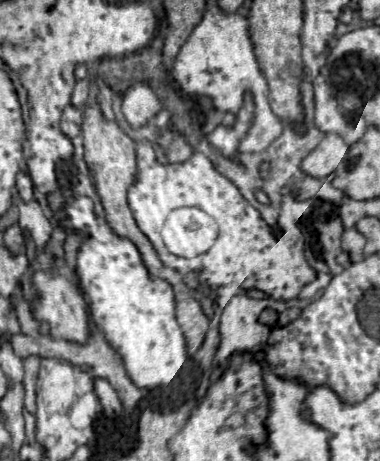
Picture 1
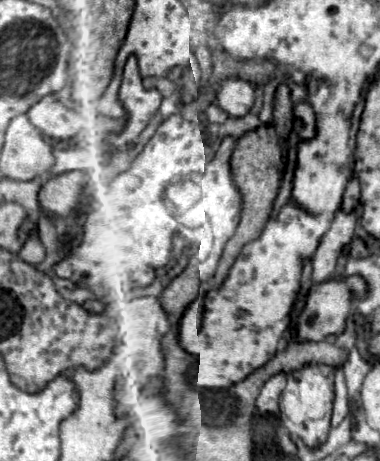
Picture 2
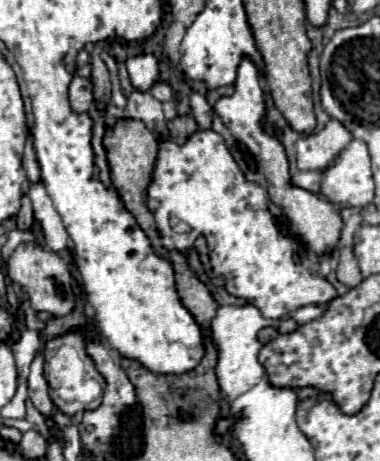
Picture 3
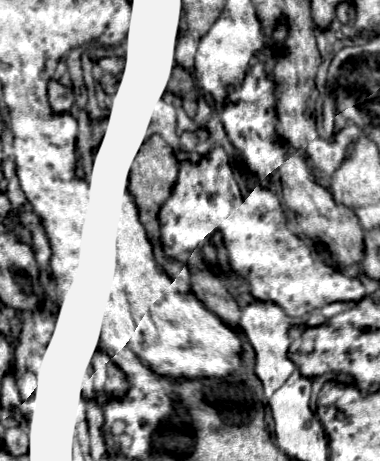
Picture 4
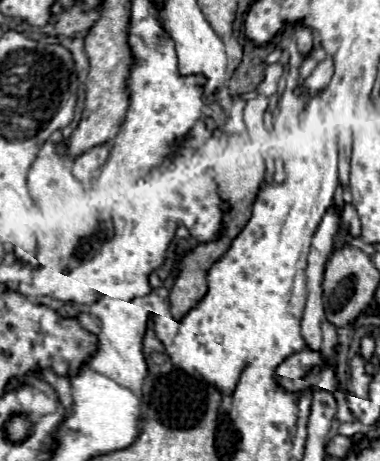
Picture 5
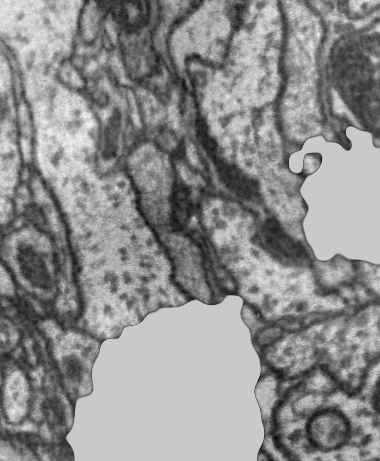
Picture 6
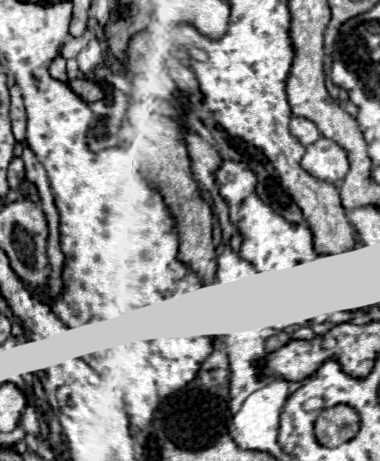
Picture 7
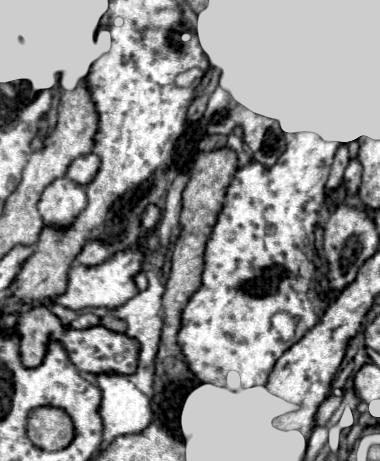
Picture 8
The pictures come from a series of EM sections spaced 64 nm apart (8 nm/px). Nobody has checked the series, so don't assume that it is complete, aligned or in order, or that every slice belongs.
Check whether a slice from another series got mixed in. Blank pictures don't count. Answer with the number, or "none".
none

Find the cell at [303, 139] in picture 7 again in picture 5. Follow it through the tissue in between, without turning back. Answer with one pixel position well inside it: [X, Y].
[83, 169]

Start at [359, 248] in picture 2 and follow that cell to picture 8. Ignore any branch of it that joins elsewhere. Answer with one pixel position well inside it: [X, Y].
[352, 175]

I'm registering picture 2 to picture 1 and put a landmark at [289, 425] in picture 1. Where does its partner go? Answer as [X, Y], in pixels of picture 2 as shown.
[86, 421]

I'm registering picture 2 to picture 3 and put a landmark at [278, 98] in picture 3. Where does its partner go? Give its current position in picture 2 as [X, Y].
[101, 89]

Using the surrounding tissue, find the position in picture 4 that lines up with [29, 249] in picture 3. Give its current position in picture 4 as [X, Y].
[2, 245]

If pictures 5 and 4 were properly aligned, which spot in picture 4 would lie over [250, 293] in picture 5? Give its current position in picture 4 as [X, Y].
[135, 298]

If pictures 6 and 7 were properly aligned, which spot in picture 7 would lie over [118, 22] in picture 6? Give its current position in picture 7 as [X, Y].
[110, 23]

